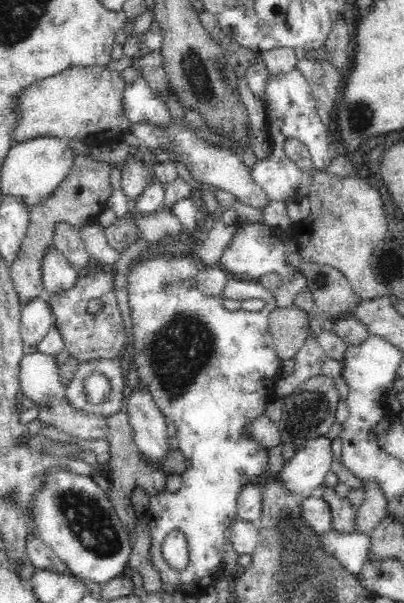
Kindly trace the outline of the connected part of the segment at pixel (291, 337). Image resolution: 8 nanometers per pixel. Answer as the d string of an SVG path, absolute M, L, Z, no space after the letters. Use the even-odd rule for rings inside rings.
M293 305L290 308L275 308L269 316L269 329L275 340L278 359L294 359L304 346L309 335L312 315Z

